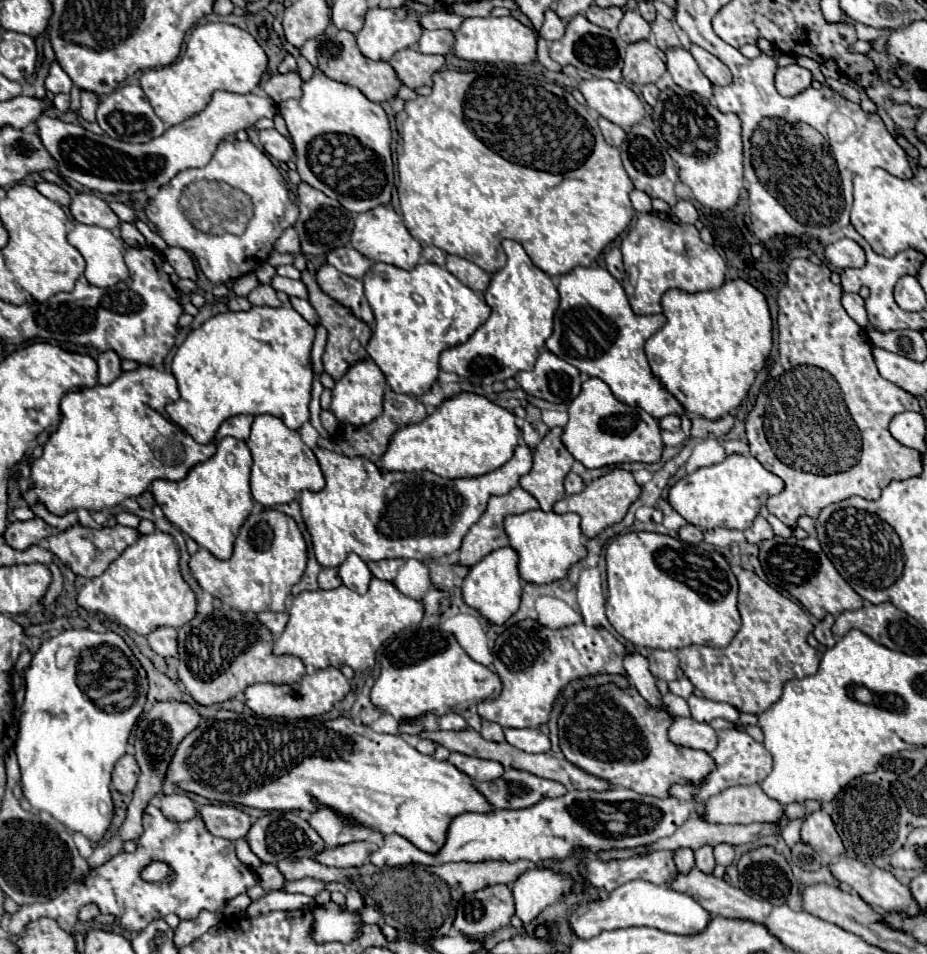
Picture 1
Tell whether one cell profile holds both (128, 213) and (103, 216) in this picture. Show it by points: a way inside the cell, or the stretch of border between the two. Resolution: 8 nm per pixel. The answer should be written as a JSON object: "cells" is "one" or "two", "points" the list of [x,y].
{"cells":"two","points":[[107,200],[107,203],[110,205],[110,208],[114,211],[114,214],[116,214],[116,216],[118,216],[118,218],[121,221]]}

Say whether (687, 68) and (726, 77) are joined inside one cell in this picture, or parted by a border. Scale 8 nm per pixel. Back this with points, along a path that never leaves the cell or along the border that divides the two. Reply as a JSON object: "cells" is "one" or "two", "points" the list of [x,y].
{"cells":"two","points":[[690,51],[700,70],[710,80],[714,88]]}

